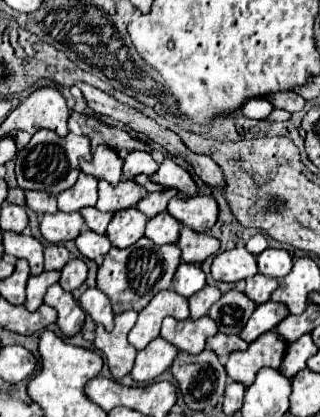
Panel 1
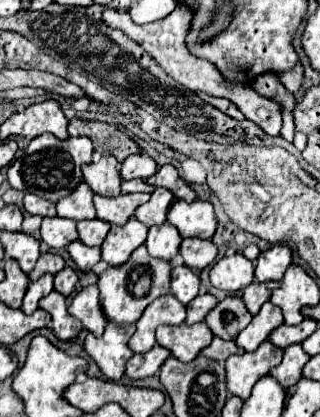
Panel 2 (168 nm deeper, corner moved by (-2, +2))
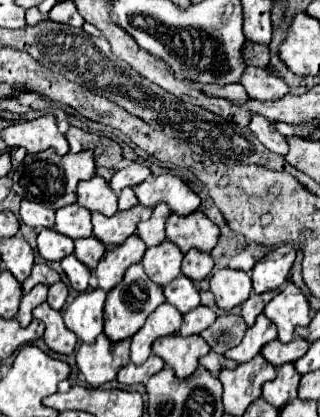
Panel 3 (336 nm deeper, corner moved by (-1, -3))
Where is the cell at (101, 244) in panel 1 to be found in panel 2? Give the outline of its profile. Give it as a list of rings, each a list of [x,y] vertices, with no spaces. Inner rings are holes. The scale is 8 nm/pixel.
[[[73,241],[69,247],[67,247],[71,259],[75,261],[77,269],[87,273],[91,271],[91,267],[101,259],[101,249],[99,247],[85,247],[81,245],[81,241]]]

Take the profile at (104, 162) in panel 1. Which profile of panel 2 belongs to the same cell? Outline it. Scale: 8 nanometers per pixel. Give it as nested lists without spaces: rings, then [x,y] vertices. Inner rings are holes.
[[[99,159],[83,167],[83,181],[93,193],[103,197],[117,197],[121,193],[121,175],[117,169],[117,159]]]

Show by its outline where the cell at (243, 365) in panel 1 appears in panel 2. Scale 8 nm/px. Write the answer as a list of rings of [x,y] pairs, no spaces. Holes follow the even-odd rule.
[[[263,341],[259,349],[243,355],[233,355],[225,361],[227,371],[227,391],[237,395],[243,401],[251,395],[253,385],[265,377],[275,365],[283,359],[283,351],[273,347],[269,341]]]

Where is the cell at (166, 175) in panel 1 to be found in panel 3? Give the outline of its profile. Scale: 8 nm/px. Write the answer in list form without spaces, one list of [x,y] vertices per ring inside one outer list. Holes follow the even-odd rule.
[[[160,174],[154,180],[144,180],[142,184],[134,186],[134,192],[140,204],[156,206],[158,202],[166,202],[178,216],[192,214],[200,206],[200,198],[172,174]]]

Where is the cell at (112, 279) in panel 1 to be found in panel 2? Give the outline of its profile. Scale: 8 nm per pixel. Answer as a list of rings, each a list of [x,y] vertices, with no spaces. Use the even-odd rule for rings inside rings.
[[[143,245],[137,251],[133,251],[125,267],[105,269],[97,285],[101,289],[101,305],[107,319],[117,327],[127,323],[137,323],[149,303],[169,293],[169,275],[171,275],[171,263],[161,263],[161,259],[153,259]]]

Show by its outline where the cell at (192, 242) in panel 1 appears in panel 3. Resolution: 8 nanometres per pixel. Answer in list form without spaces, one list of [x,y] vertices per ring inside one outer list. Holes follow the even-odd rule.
[[[196,248],[188,250],[182,260],[182,274],[190,280],[204,280],[214,268],[214,260],[208,252],[200,252]]]

